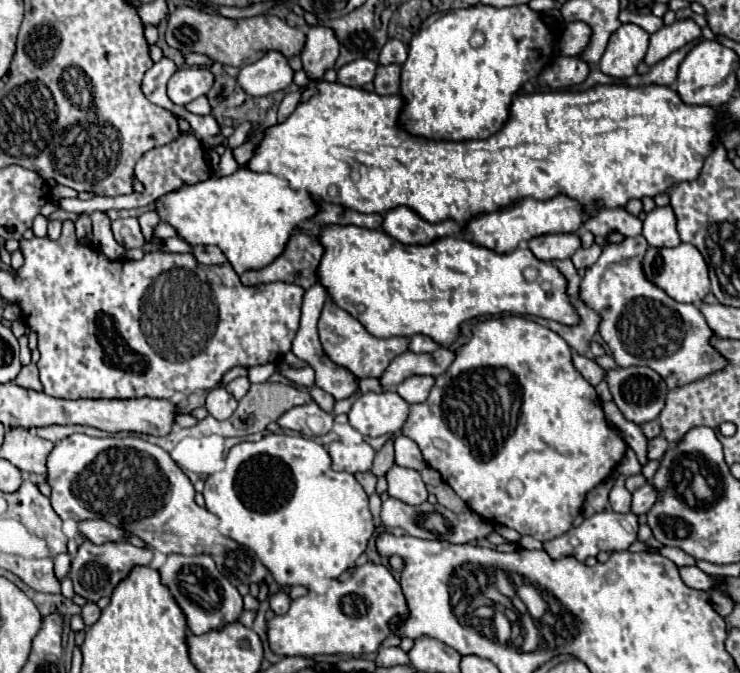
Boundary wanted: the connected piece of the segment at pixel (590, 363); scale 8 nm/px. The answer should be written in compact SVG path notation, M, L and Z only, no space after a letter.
M574 353L574 367L582 373L582 377L584 377L592 387L596 387L600 381L606 379L606 371L604 371L594 359L588 359L588 357L584 357L584 355Z

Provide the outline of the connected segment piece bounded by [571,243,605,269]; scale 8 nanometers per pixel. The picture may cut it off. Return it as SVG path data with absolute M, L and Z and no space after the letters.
M594 243L591 247L587 249L584 248L578 249L571 257L574 266L577 269L581 269L593 265L598 260L601 251L603 250L604 247L605 245L600 246L599 244Z

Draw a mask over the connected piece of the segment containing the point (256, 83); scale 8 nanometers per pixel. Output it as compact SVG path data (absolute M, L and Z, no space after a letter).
M270 51L256 63L244 65L238 73L238 85L252 97L264 97L286 89L292 83L294 71L282 53Z

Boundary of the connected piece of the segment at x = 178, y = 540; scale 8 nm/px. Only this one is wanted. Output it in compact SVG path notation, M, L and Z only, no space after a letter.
M70 435L58 441L48 455L46 461L46 483L52 489L52 507L60 515L60 519L104 519L112 525L122 527L124 531L144 539L152 549L158 549L164 555L180 553L180 555L210 555L218 567L218 571L228 577L228 581L238 585L250 585L262 581L268 571L256 557L256 553L236 541L224 537L220 533L220 523L216 515L208 509L202 509L194 503L194 487L190 479L182 473L182 469L172 461L172 457L158 445L152 445L140 437L106 437L96 439L88 435Z

